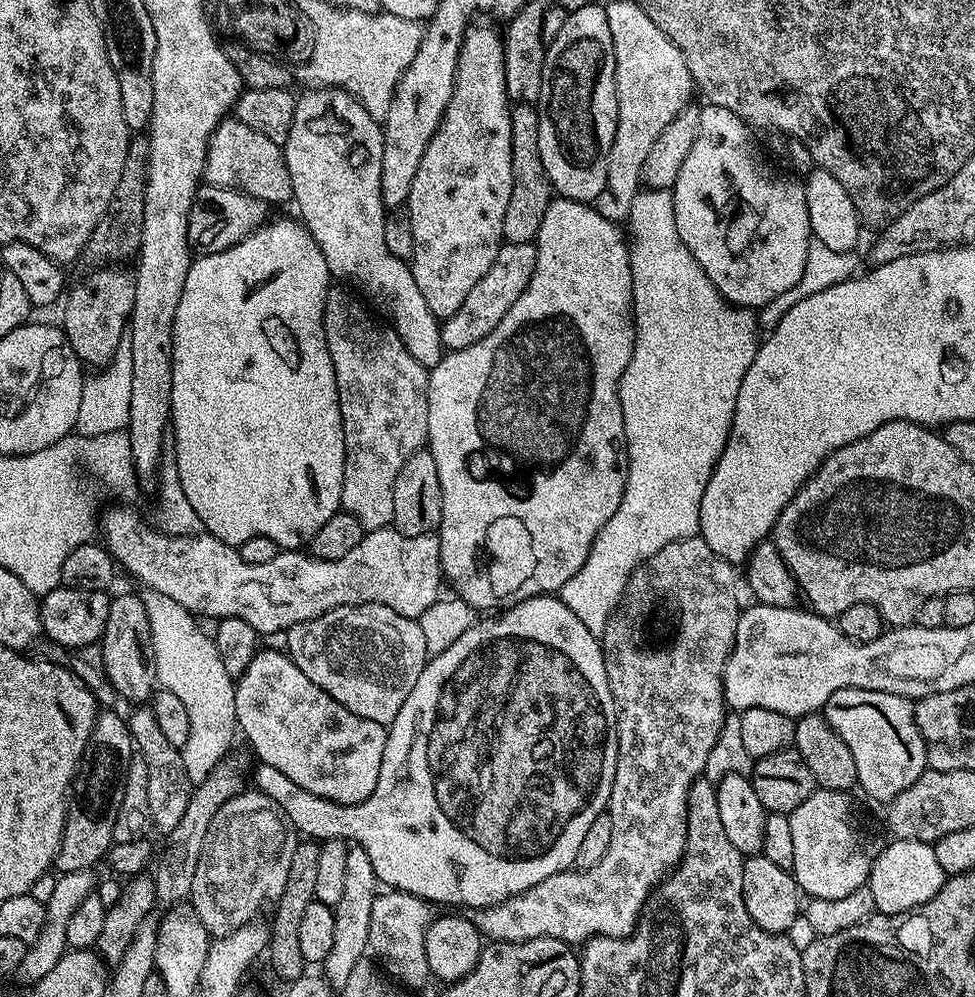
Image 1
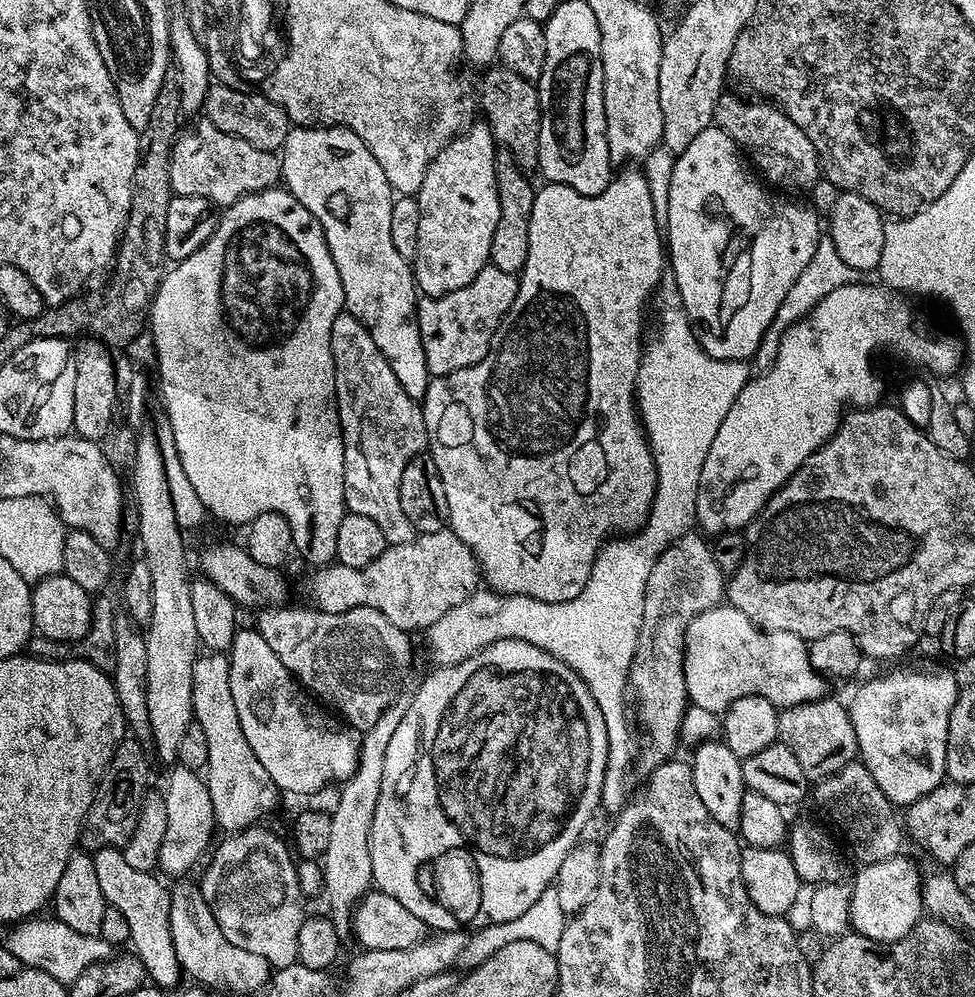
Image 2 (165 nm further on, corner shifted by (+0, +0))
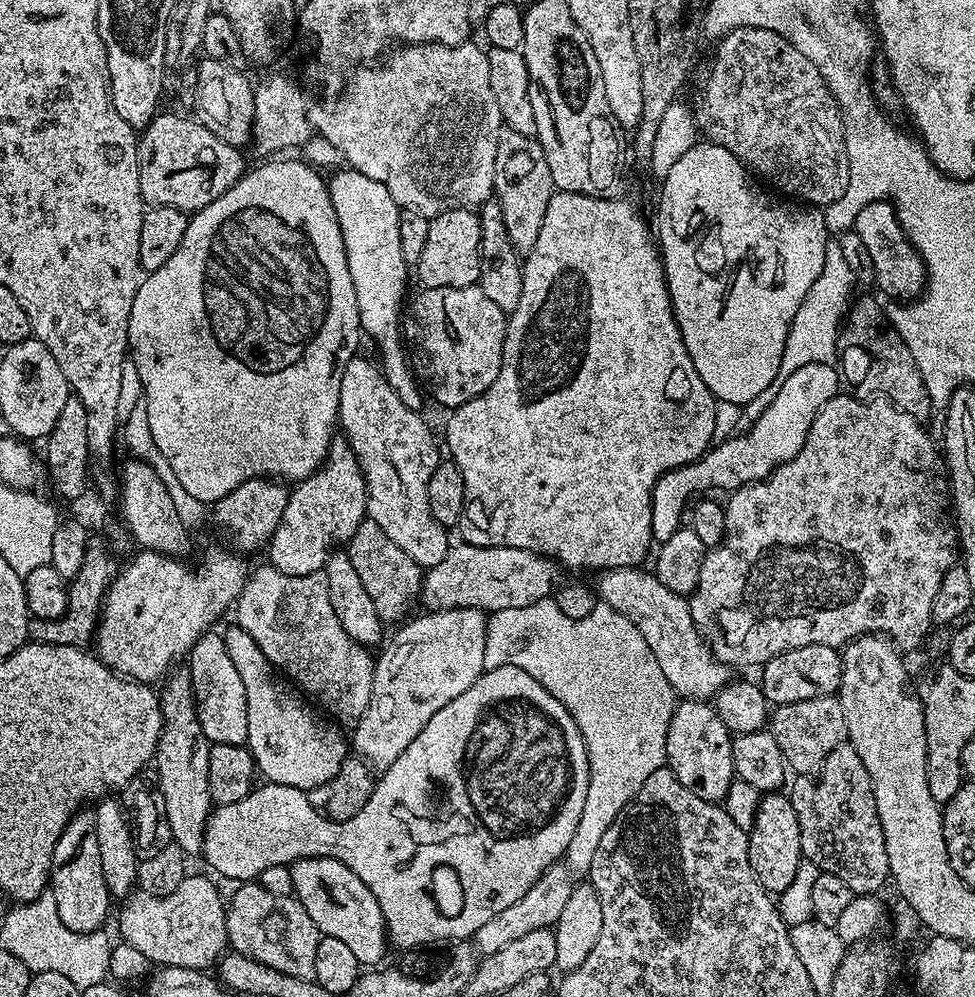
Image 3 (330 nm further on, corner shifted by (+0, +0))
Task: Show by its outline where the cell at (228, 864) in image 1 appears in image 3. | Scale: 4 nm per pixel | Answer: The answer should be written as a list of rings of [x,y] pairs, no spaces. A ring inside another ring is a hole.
[[[244,882],[239,885],[240,888],[233,894],[232,900],[227,901],[226,911],[226,930],[228,931],[228,942],[233,952],[241,952],[244,956],[254,958],[282,974],[290,974],[294,978],[303,980],[315,980],[314,974],[314,954],[318,950],[318,942],[322,933],[314,926],[310,914],[300,905],[300,901],[295,895],[275,896],[270,894],[258,882]]]

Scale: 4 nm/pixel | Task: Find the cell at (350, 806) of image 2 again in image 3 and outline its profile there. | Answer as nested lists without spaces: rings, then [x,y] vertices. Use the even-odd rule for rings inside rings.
[[[451,608],[441,612],[425,611],[423,615],[413,615],[407,622],[401,623],[397,627],[401,628],[389,638],[388,645],[386,640],[379,649],[380,656],[378,652],[375,657],[376,669],[370,706],[366,706],[359,720],[355,721],[356,733],[350,736],[355,755],[361,760],[367,760],[376,770],[391,766],[398,754],[402,754],[402,750],[406,750],[406,746],[410,746],[410,742],[414,742],[414,738],[422,734],[426,722],[430,722],[430,718],[434,718],[434,714],[438,714],[438,710],[442,710],[446,702],[454,702],[458,694],[466,694],[466,690],[470,690],[470,686],[474,686],[477,678],[486,671],[484,659],[488,616],[485,613],[478,608]]]

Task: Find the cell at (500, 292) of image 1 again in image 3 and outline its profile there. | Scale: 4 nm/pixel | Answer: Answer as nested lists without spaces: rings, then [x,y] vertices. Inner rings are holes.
[[[479,283],[461,288],[421,287],[419,291],[412,304],[413,317],[403,317],[402,339],[408,346],[412,346],[416,336],[420,339],[420,348],[410,352],[412,370],[423,391],[445,410],[451,410],[470,402],[470,398],[478,398],[498,378],[508,316],[481,290]]]

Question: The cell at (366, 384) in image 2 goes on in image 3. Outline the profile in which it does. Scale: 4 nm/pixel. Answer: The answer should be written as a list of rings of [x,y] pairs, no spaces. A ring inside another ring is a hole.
[[[353,356],[342,374],[338,424],[364,475],[368,491],[367,519],[378,522],[399,548],[406,550],[422,570],[427,570],[438,566],[450,547],[449,529],[434,518],[428,493],[430,478],[442,463],[442,448],[436,445],[423,415],[410,410],[390,390],[381,365],[371,364],[362,356]]]

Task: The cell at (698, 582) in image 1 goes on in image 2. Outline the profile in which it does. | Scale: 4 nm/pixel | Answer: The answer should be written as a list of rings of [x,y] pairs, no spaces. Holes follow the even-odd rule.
[[[703,535],[682,536],[654,562],[650,578],[646,582],[644,621],[636,657],[628,675],[631,695],[640,705],[634,712],[640,715],[639,727],[648,735],[648,752],[653,761],[671,757],[680,744],[680,729],[684,726],[684,714],[689,699],[684,677],[684,639],[686,630],[698,614],[717,607],[726,596],[726,574],[714,562],[709,541]]]

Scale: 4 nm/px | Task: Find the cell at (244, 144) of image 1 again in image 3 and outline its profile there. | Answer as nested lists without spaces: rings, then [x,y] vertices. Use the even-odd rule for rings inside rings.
[[[161,111],[139,137],[140,193],[148,206],[174,206],[193,213],[214,202],[246,171],[244,152],[222,142],[206,126],[184,114]]]

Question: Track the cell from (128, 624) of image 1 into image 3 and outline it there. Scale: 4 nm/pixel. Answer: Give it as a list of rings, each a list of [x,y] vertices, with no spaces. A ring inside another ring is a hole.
[[[267,477],[248,479],[231,491],[226,497],[217,500],[212,506],[210,518],[224,534],[226,541],[235,551],[242,554],[258,548],[263,549],[274,534],[282,513],[286,511],[289,489],[283,483]]]

